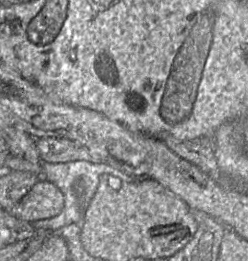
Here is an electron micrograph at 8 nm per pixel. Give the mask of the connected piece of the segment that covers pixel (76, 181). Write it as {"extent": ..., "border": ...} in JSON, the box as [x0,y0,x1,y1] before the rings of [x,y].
{"extent":[32,160,131,231],"border":[[[83,160],[65,163],[43,163],[41,172],[38,174],[42,180],[55,184],[64,193],[65,207],[59,215],[53,218],[33,222],[32,225],[36,231],[54,231],[73,223],[79,223],[85,209],[96,193],[102,175],[109,174],[119,177],[124,182],[131,182],[131,179],[125,173],[120,173],[112,166]]]}

